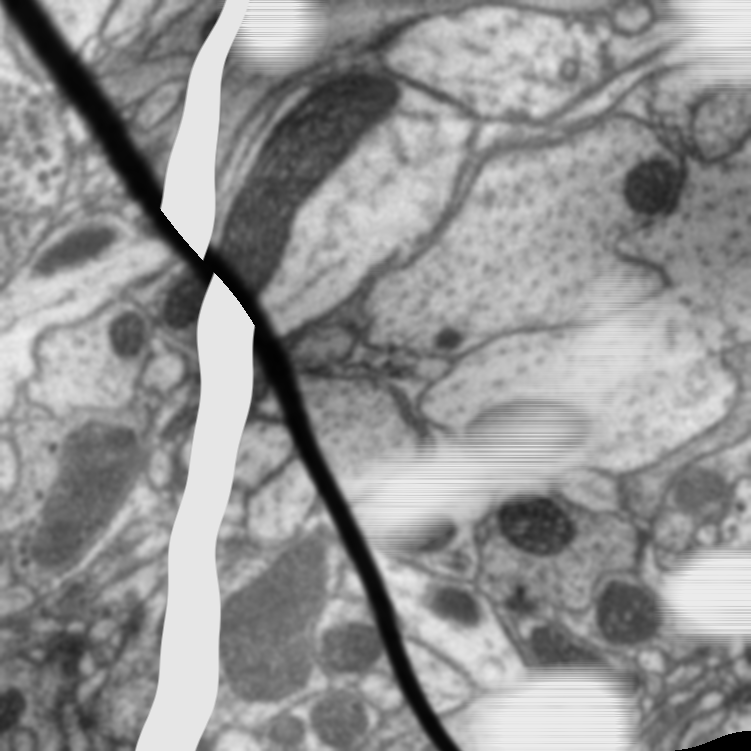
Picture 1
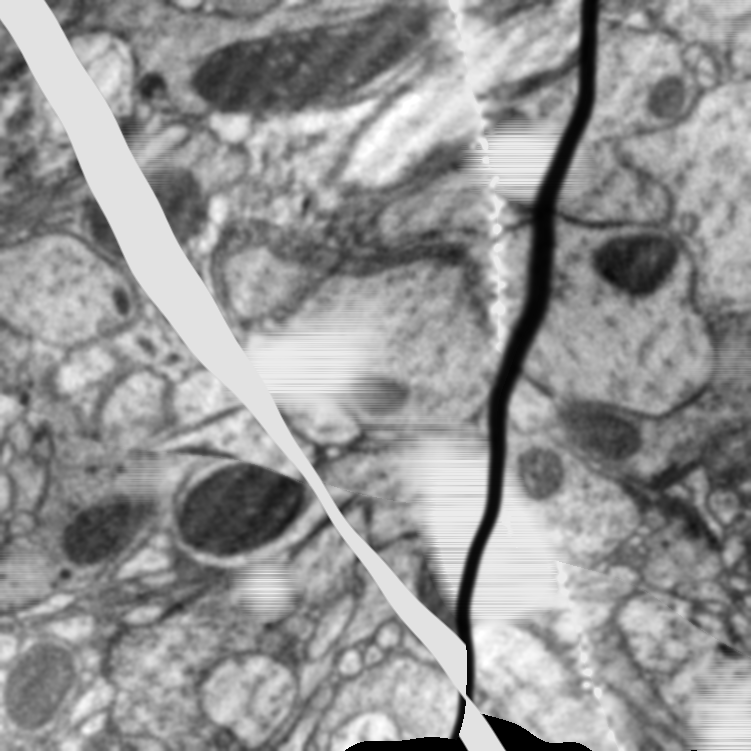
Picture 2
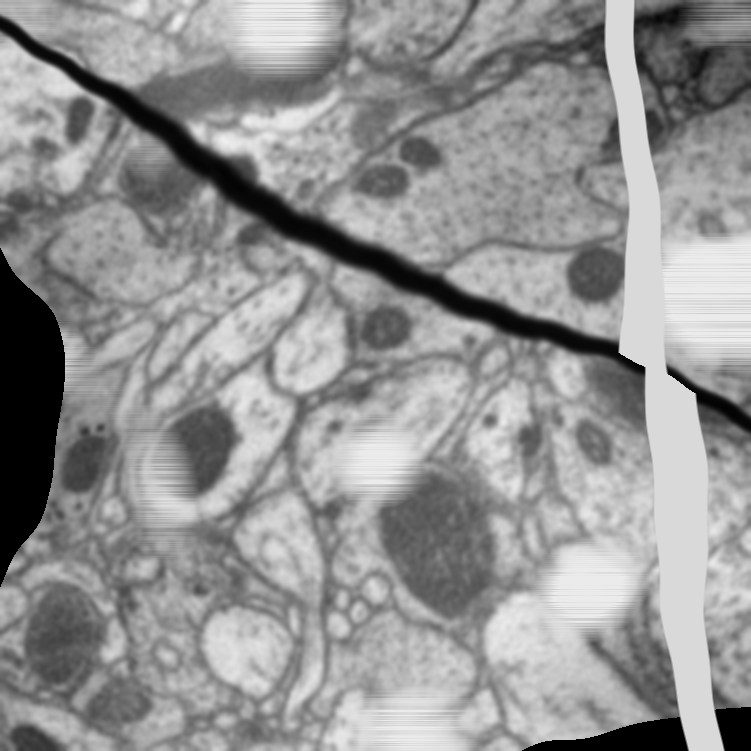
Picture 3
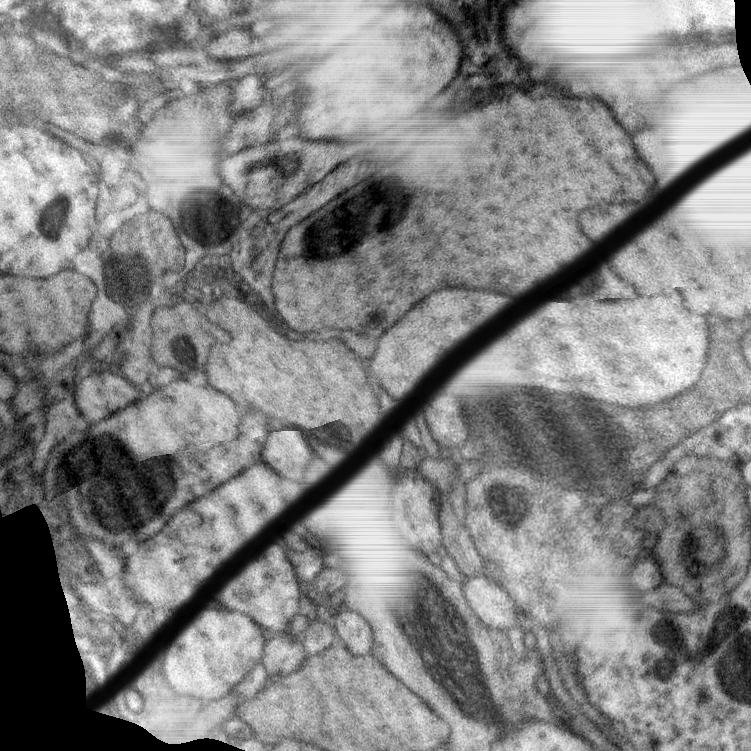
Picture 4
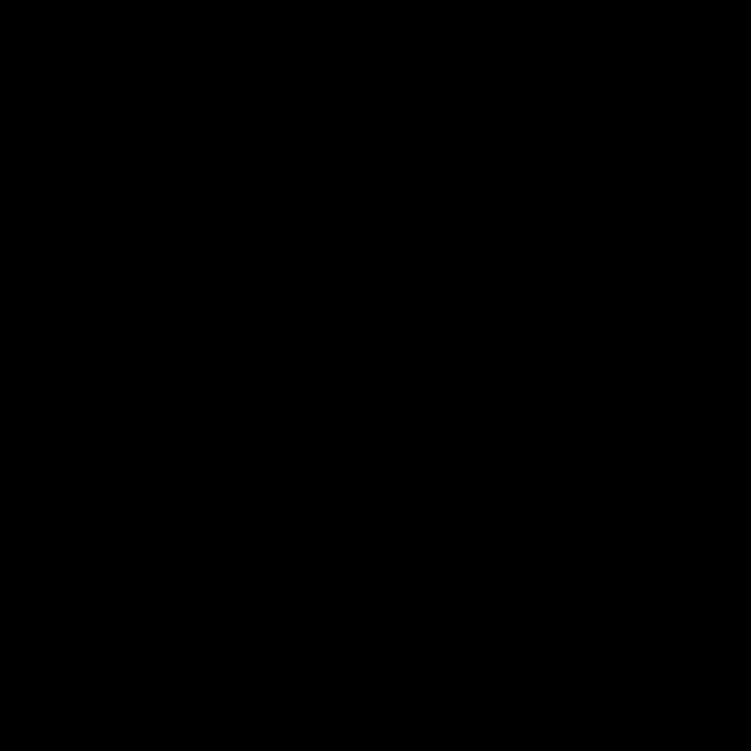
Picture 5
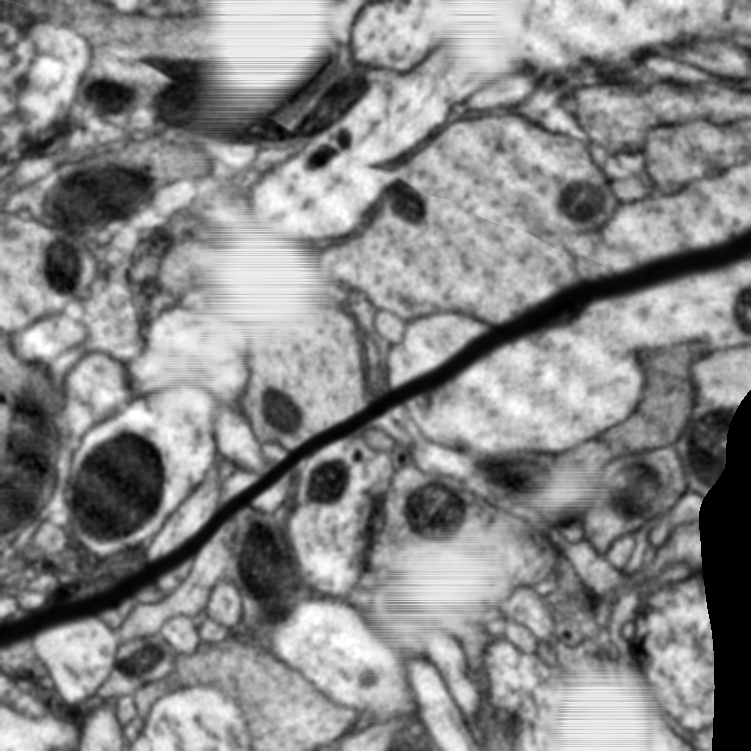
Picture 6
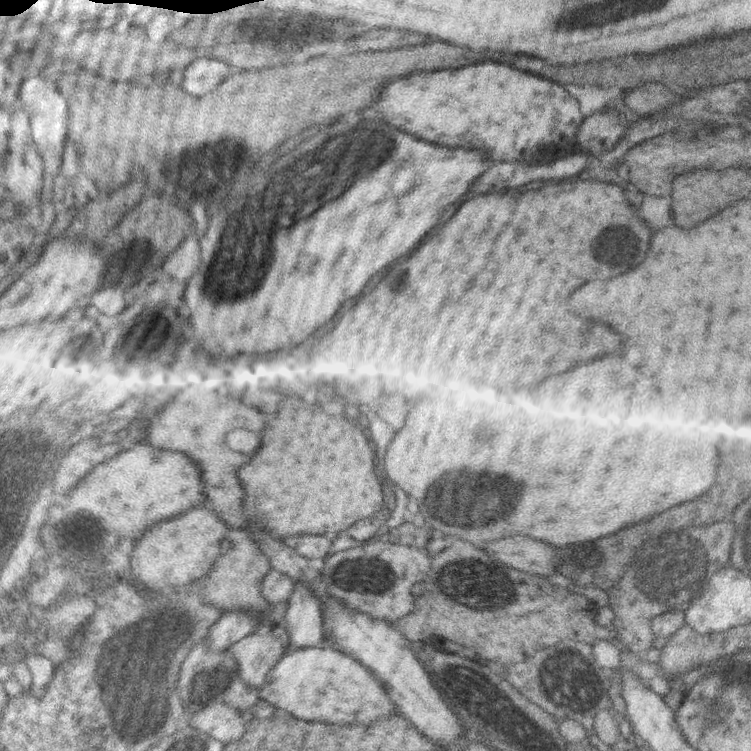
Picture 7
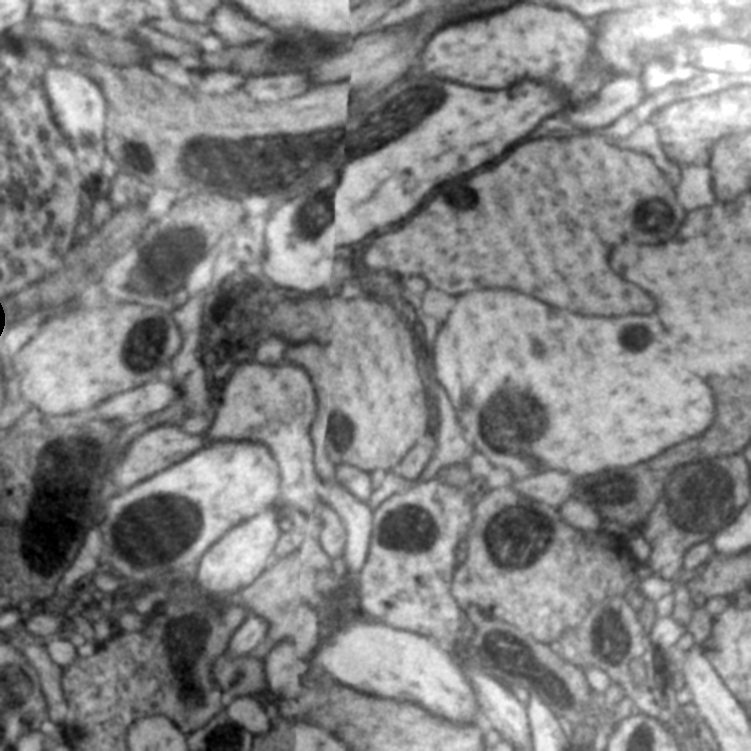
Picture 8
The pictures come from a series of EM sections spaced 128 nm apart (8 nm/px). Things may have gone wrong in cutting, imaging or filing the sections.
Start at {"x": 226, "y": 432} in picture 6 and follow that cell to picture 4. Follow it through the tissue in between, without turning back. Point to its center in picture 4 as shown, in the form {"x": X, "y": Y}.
{"x": 291, "y": 450}

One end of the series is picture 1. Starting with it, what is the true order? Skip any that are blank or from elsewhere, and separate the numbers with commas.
1, 7, 8, 6, 2, 3, 4

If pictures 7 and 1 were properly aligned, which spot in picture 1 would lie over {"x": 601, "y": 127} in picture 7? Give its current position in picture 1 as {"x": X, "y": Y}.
{"x": 608, "y": 59}

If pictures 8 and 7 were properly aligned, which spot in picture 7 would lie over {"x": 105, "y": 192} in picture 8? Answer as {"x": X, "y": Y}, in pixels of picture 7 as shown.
{"x": 60, "y": 208}

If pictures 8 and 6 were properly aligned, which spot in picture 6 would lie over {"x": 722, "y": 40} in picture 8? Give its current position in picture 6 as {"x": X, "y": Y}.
{"x": 659, "y": 25}

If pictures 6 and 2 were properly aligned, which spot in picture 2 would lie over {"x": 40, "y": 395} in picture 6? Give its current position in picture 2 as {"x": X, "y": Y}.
{"x": 94, "y": 414}

